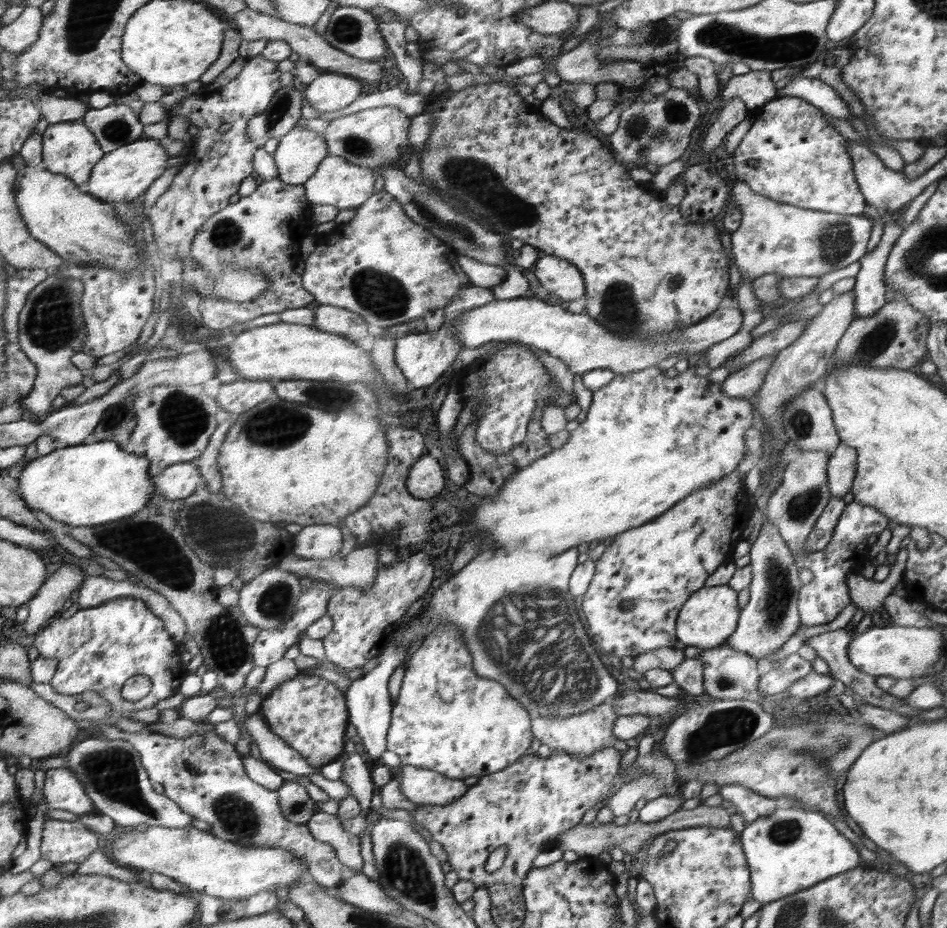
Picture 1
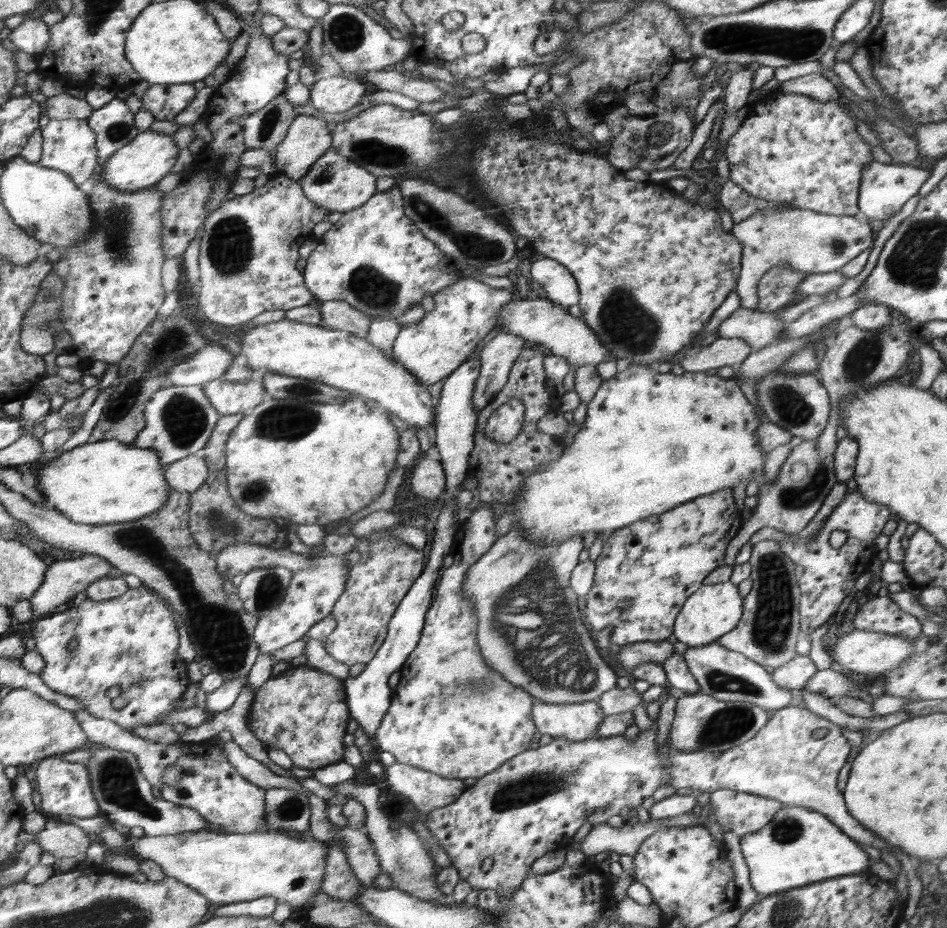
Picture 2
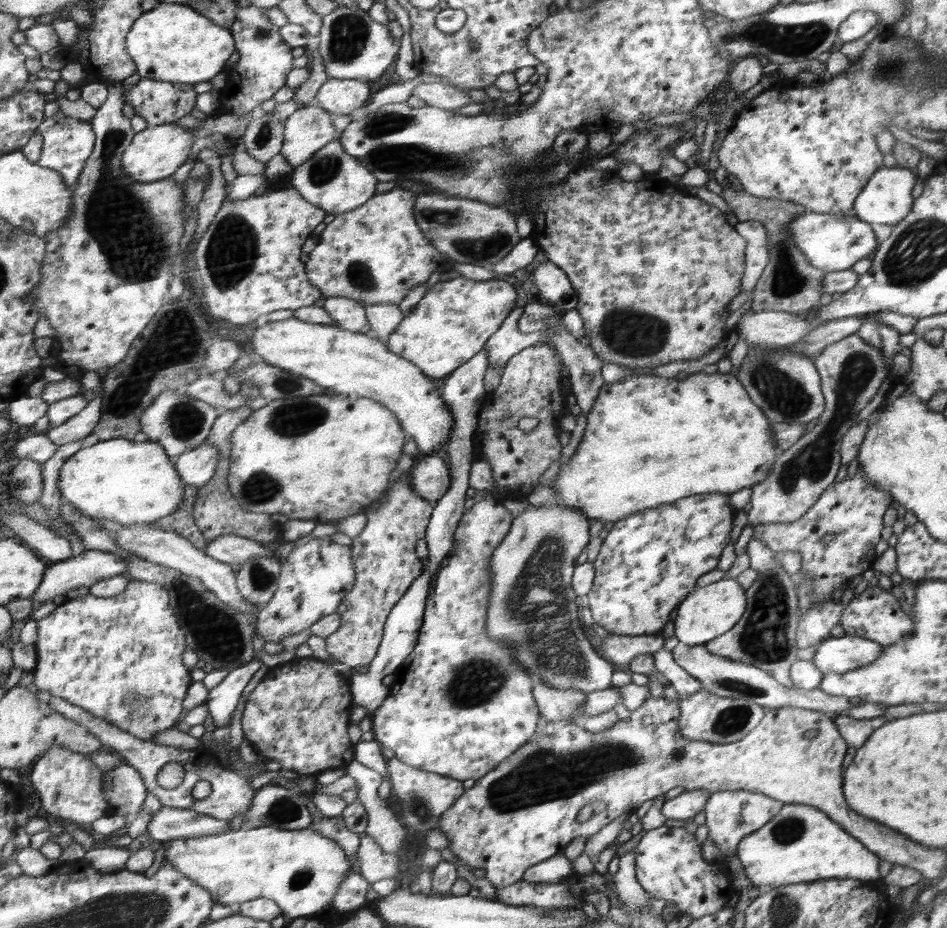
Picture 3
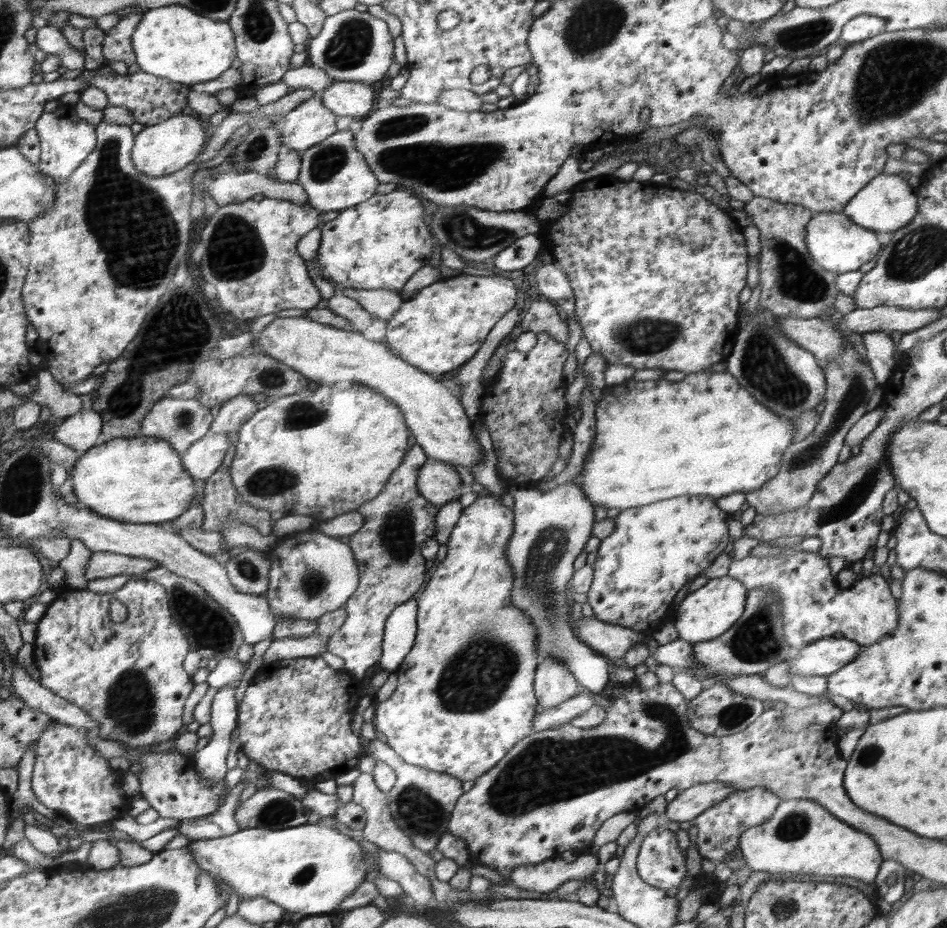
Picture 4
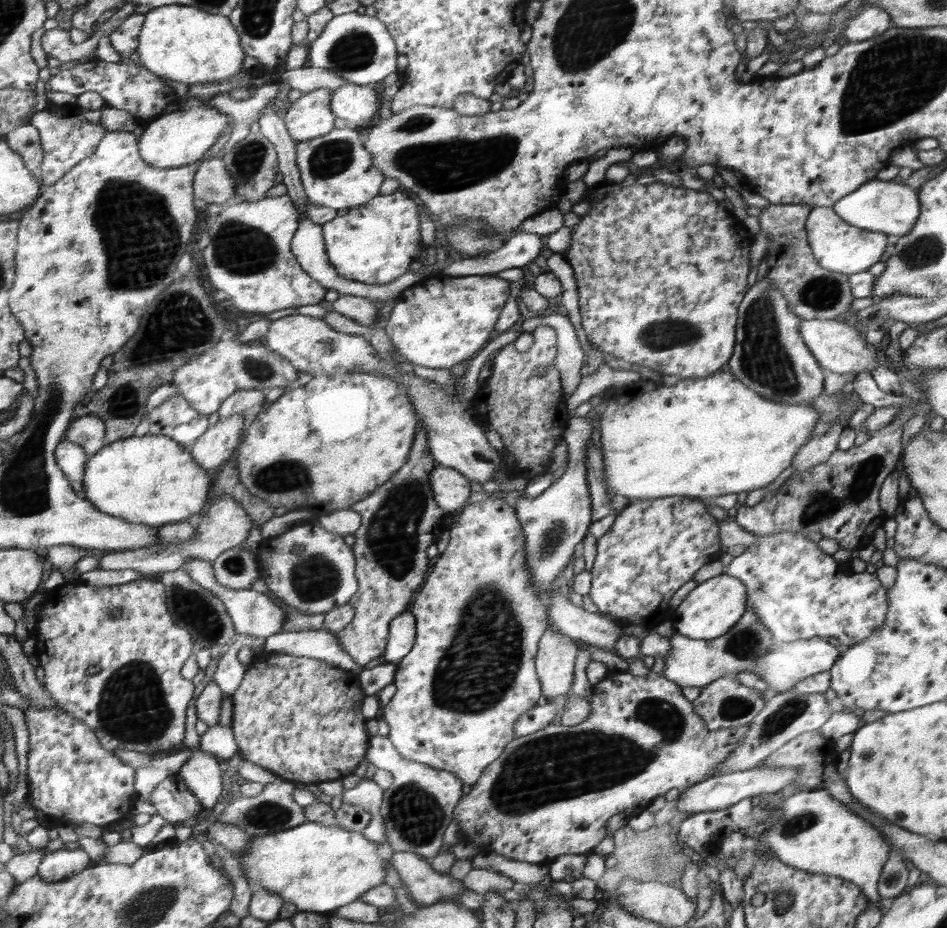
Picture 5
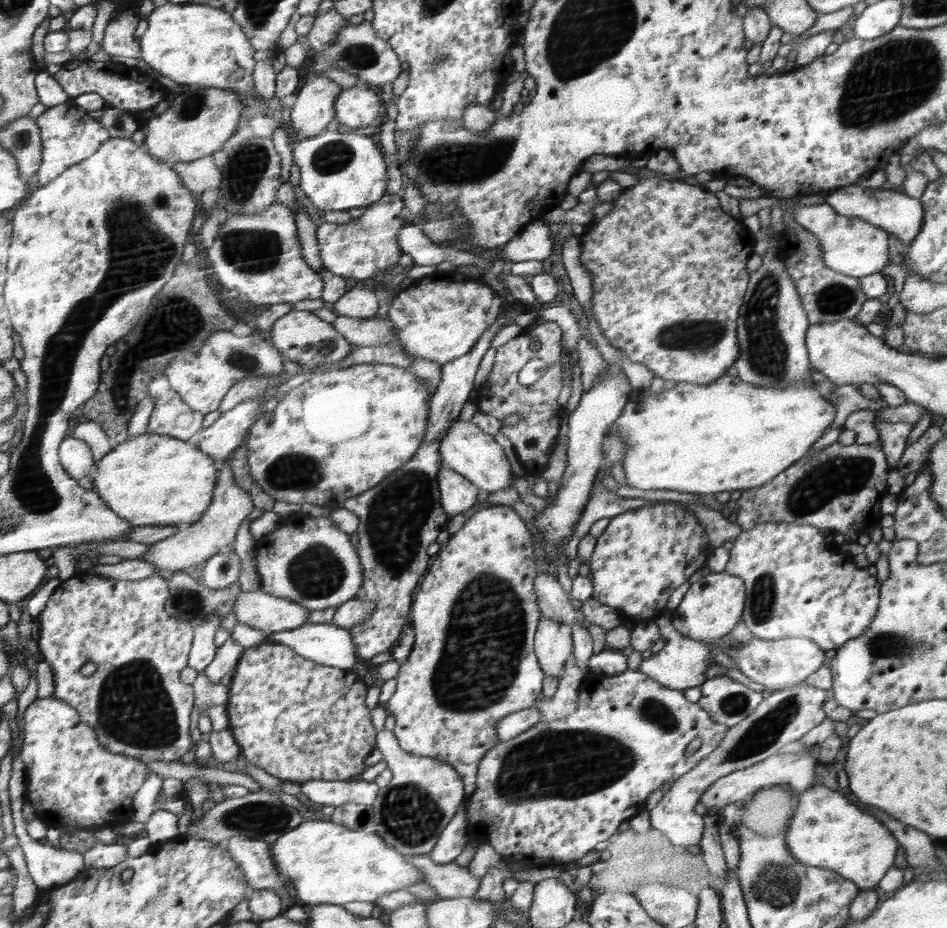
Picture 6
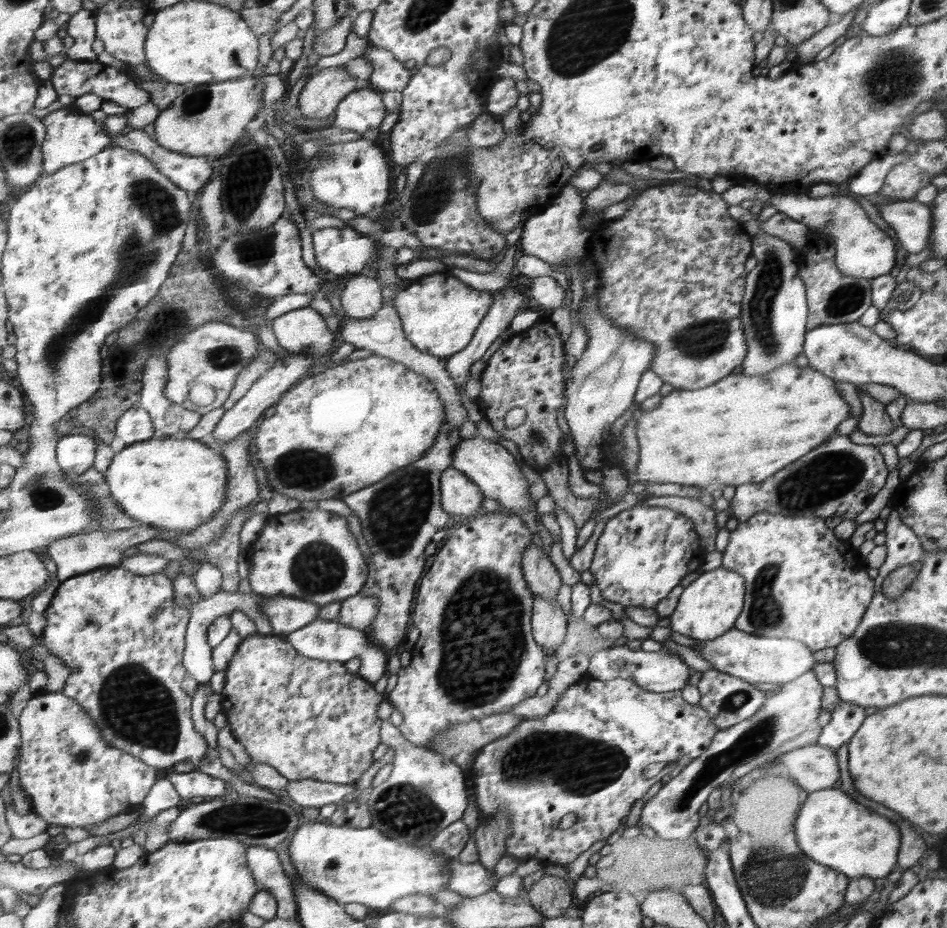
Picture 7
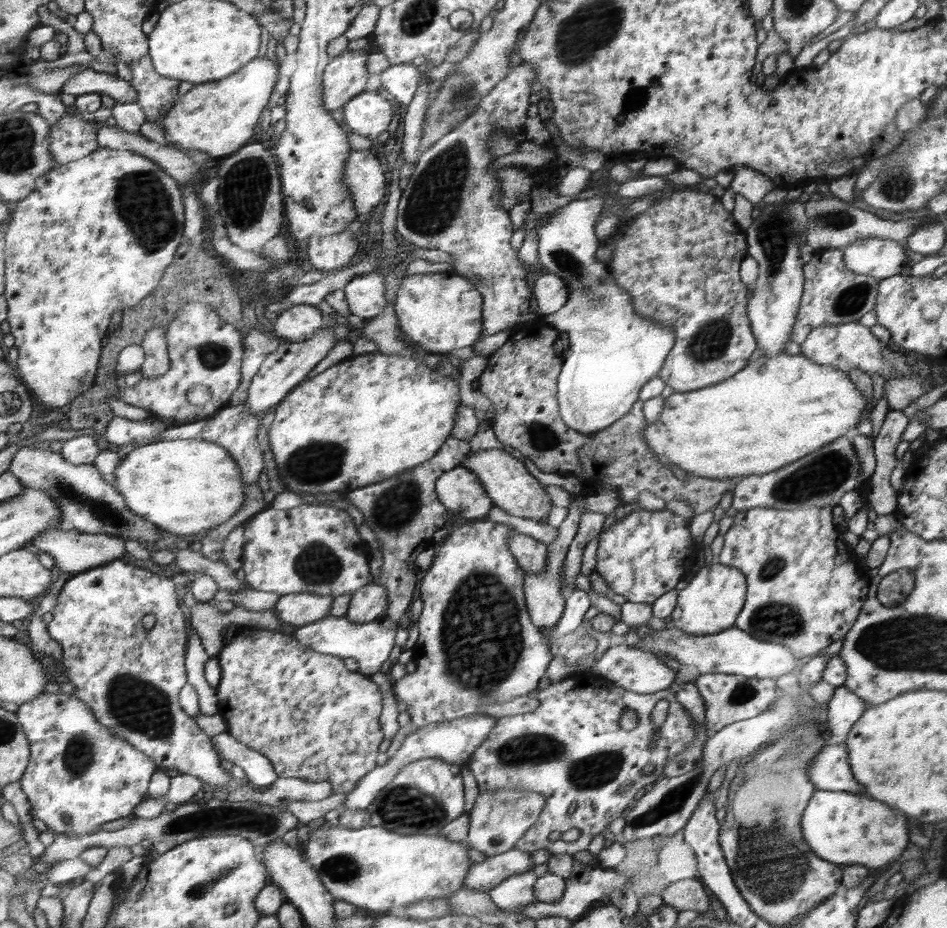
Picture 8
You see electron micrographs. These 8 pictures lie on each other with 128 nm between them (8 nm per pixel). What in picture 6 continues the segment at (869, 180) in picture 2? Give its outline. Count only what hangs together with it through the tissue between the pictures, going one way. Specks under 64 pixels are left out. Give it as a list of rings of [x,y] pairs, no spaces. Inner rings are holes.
[[[857,184],[847,186],[844,189],[834,189],[833,192],[823,194],[826,203],[834,207],[838,214],[848,217],[858,217],[868,221],[874,226],[889,230],[890,234],[906,246],[910,246],[916,240],[925,224],[925,207],[921,199],[914,198],[903,191],[881,190],[881,188],[862,188]]]

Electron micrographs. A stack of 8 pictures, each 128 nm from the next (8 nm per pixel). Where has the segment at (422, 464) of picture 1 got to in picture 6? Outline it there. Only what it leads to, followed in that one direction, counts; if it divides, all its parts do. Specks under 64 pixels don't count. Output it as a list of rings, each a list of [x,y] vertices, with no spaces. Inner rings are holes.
[[[449,467],[440,470],[440,481],[438,482],[441,494],[441,506],[446,514],[453,517],[476,504],[478,488],[470,482],[465,475],[458,474]]]

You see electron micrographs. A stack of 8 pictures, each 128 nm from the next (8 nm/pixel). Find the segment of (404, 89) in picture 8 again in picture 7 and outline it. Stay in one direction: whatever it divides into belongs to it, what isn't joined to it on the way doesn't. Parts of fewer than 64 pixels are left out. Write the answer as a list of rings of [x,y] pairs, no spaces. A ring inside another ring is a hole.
[[[367,44],[364,54],[360,57],[368,57],[374,65],[374,70],[368,78],[371,87],[382,89],[384,92],[390,91],[402,92],[409,85],[410,78],[413,76],[408,68],[404,68],[404,64],[398,59],[394,58],[394,54],[385,48],[374,46],[374,44]]]

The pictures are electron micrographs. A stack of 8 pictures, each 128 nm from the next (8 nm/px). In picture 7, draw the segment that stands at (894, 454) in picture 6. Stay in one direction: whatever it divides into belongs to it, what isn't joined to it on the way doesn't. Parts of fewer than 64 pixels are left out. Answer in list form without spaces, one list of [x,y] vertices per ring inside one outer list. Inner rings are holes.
[[[857,388],[857,391],[862,409],[864,409],[857,430],[869,436],[890,435],[896,427],[892,425],[885,405],[882,402],[877,402],[872,396],[863,392],[861,388]]]

